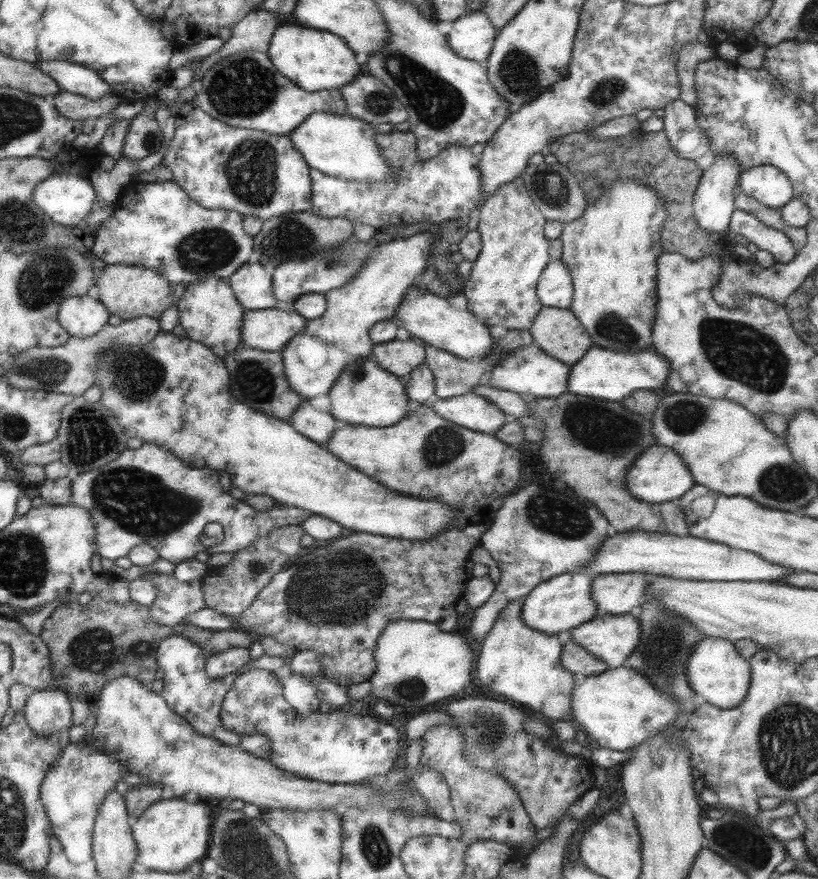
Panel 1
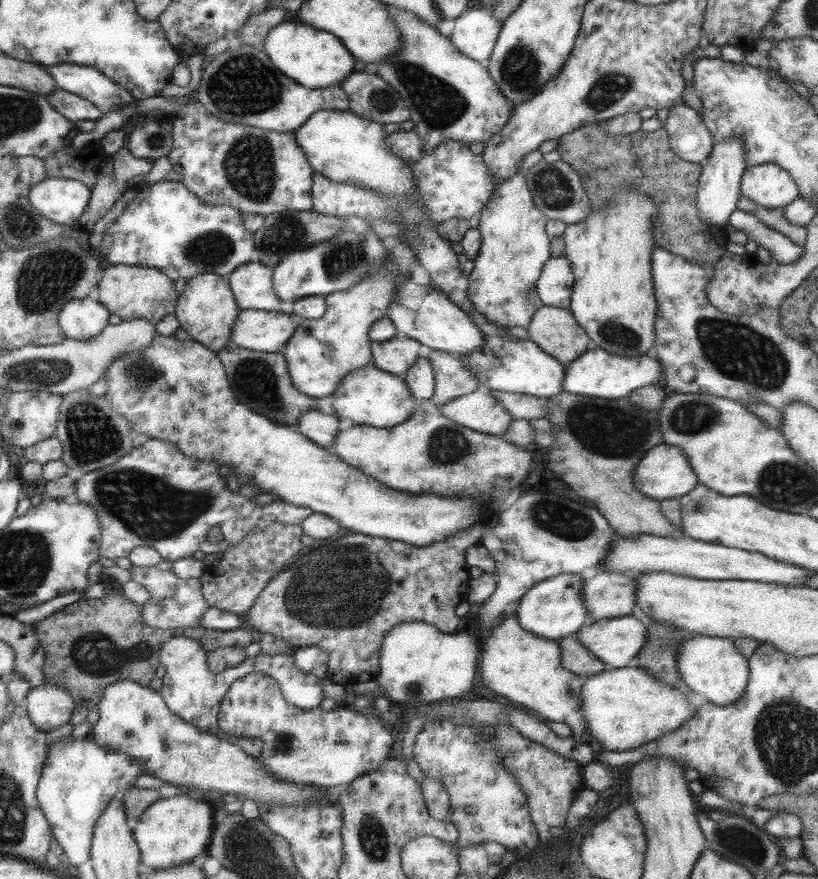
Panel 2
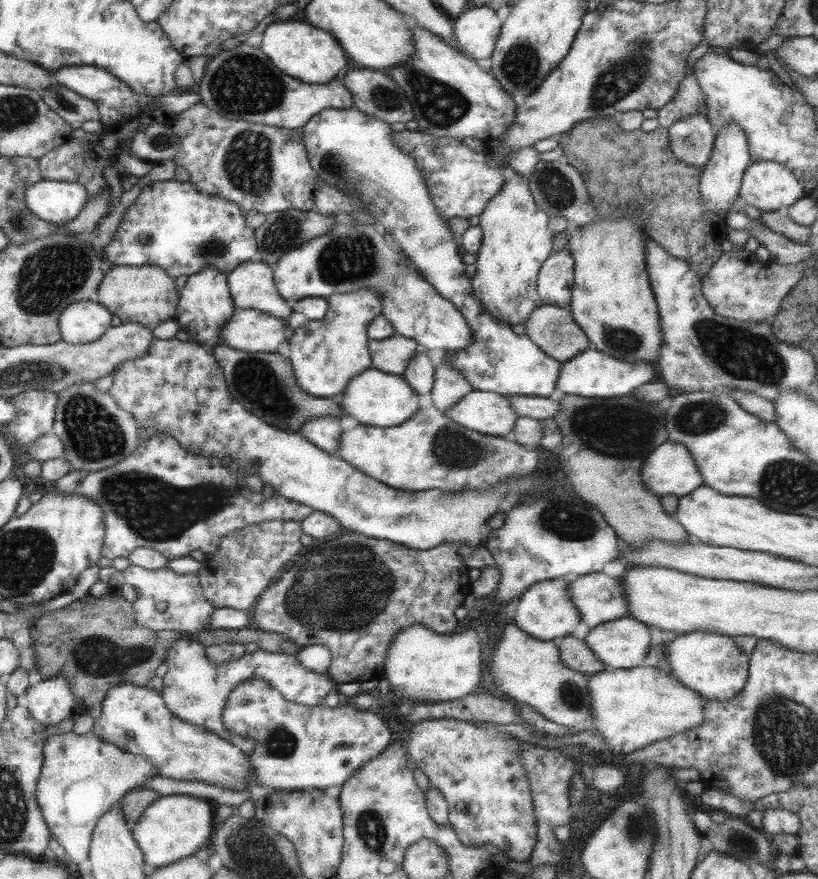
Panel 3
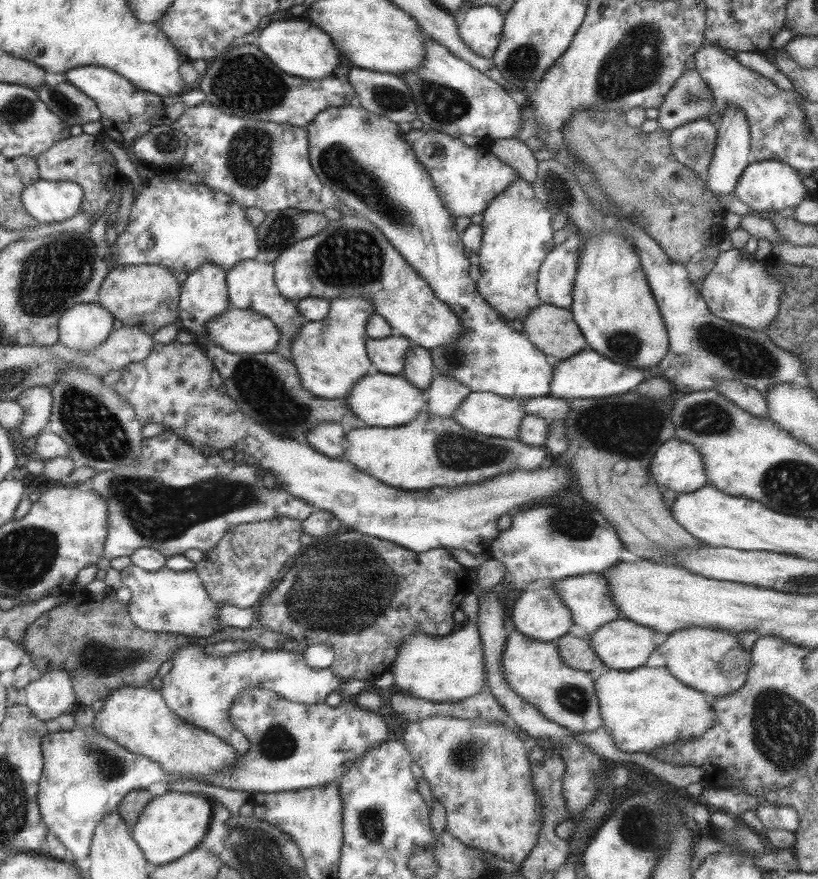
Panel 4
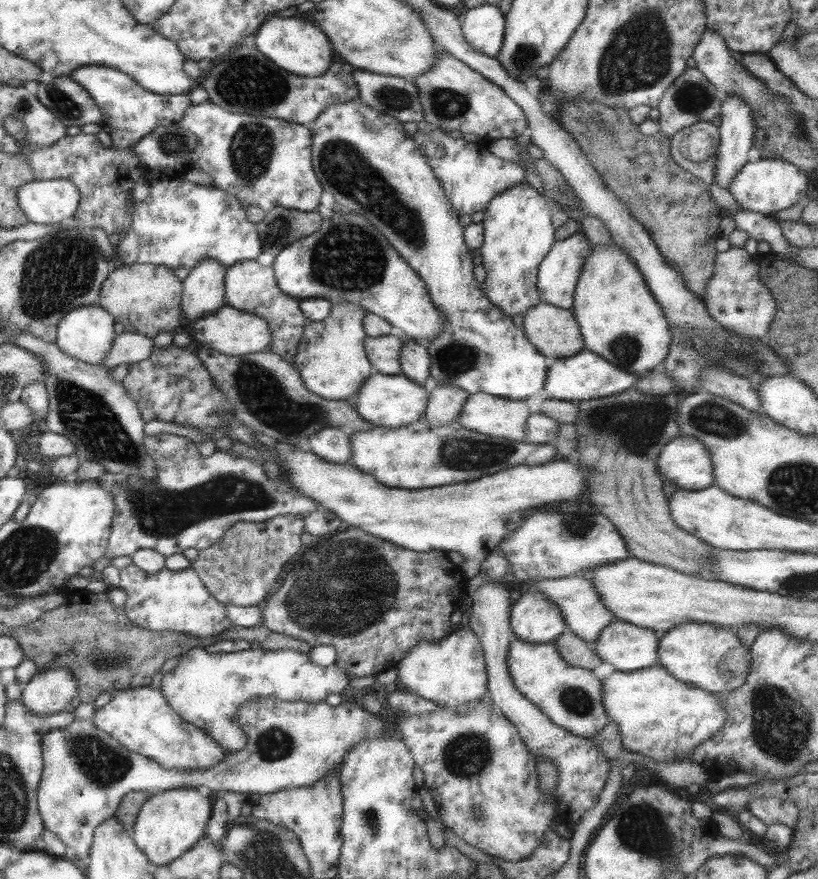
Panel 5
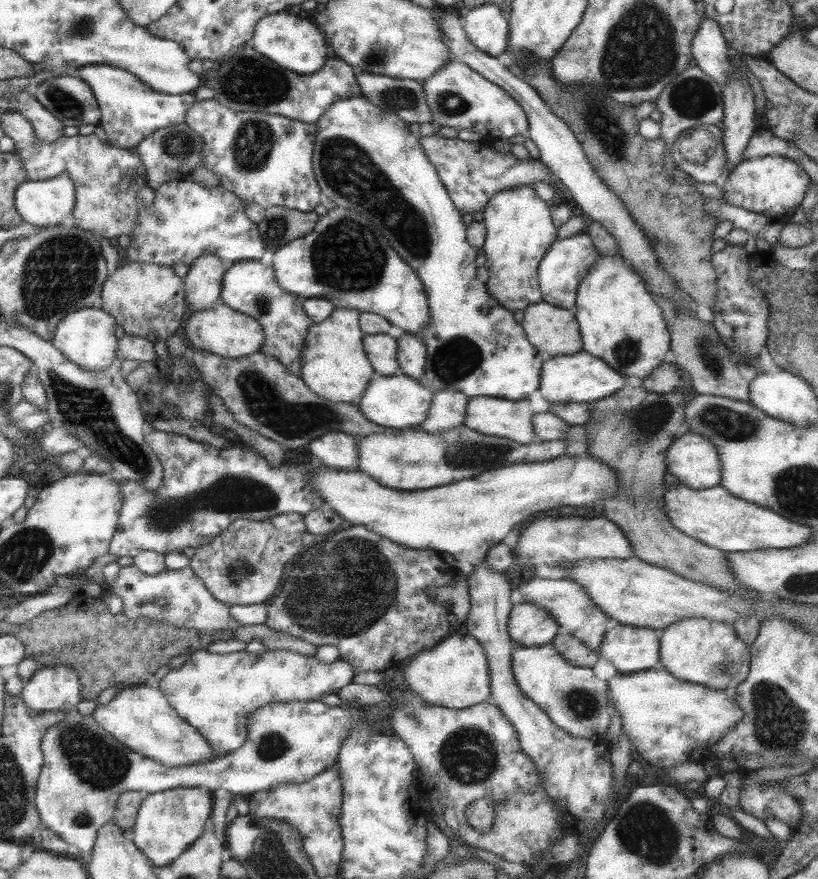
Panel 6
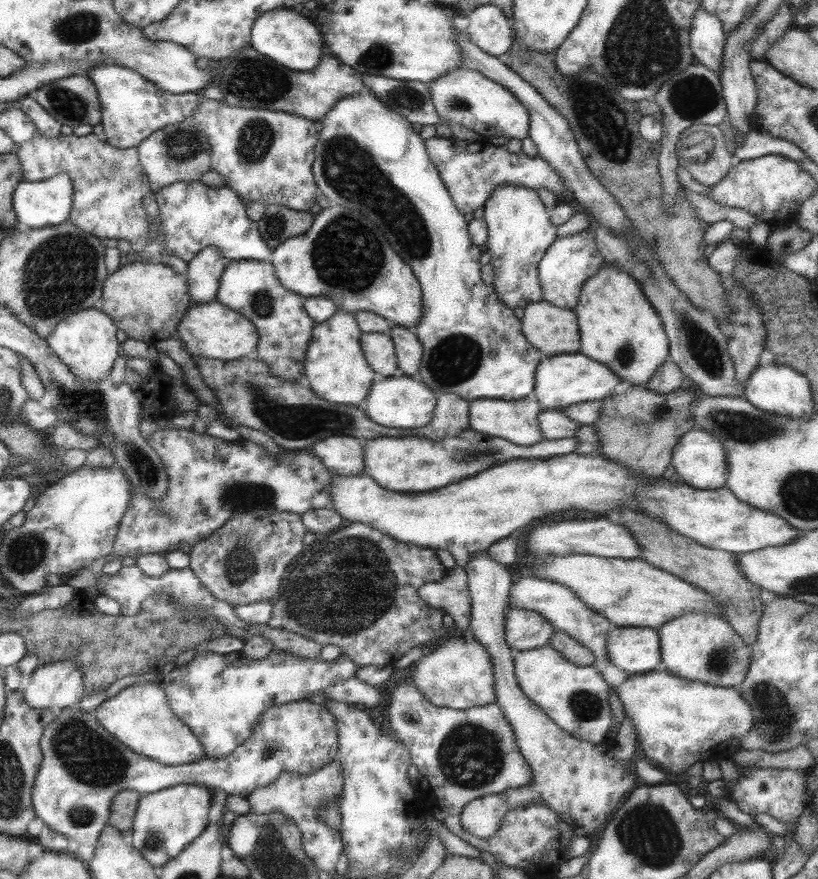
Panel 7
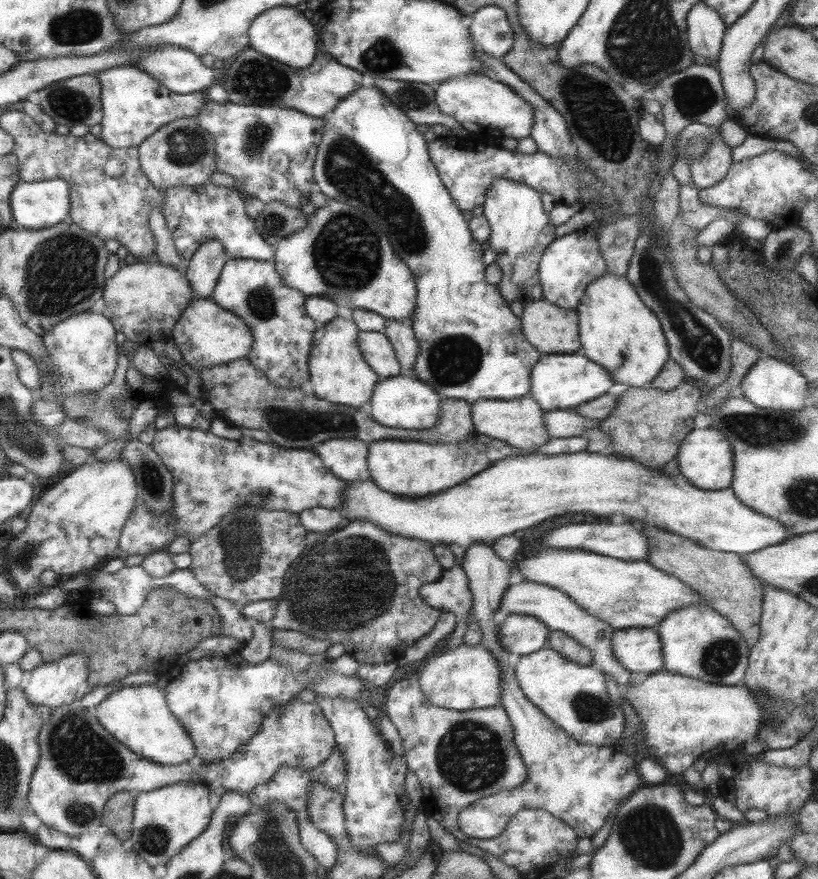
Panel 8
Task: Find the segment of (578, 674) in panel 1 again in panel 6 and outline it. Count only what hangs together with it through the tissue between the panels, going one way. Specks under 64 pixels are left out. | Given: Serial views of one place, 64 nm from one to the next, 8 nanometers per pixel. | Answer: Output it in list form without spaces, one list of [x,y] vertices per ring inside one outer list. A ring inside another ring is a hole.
[[[563,631],[558,632],[550,644],[574,666],[592,669],[598,660],[599,651],[592,650],[578,638]]]

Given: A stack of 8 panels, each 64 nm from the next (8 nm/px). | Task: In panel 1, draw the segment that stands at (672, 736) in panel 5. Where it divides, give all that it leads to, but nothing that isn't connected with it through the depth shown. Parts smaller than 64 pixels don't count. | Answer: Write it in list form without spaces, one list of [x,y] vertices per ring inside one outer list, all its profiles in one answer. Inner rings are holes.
[[[614,668],[576,682],[573,691],[574,723],[587,734],[594,746],[607,750],[624,751],[643,744],[654,734],[666,730],[681,714],[681,707],[669,692],[661,692],[648,678],[630,668]]]

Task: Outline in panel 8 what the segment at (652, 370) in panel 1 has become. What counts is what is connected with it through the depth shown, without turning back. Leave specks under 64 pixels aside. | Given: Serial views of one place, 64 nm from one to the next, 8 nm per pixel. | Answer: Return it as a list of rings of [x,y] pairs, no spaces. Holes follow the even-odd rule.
[[[578,352],[564,355],[541,355],[530,373],[529,395],[546,412],[572,409],[608,393],[614,383],[606,368],[602,368],[600,364],[592,362]]]

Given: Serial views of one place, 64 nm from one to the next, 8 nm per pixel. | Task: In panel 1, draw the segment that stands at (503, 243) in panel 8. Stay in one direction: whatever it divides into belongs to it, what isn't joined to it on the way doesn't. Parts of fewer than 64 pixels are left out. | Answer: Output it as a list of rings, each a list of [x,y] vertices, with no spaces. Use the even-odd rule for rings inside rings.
[[[518,177],[496,189],[479,207],[480,221],[476,231],[481,237],[481,249],[472,264],[470,278],[464,282],[467,309],[480,322],[490,326],[491,336],[498,340],[507,330],[528,330],[543,309],[537,297],[537,282],[548,262],[550,244],[544,228],[546,218]]]

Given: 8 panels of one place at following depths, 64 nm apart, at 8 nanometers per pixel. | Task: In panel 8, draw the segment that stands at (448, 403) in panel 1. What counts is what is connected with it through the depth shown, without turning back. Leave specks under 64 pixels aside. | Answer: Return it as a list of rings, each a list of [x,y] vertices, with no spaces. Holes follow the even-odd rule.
[[[529,394],[514,400],[486,400],[471,404],[472,424],[476,433],[506,442],[508,446],[526,453],[534,452],[551,439],[544,424],[545,413]]]

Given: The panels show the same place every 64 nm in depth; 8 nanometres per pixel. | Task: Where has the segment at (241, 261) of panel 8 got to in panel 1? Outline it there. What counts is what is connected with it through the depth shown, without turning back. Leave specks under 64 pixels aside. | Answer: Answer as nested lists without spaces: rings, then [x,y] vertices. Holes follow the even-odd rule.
[[[260,263],[243,265],[229,277],[236,300],[246,311],[275,308],[272,274]]]

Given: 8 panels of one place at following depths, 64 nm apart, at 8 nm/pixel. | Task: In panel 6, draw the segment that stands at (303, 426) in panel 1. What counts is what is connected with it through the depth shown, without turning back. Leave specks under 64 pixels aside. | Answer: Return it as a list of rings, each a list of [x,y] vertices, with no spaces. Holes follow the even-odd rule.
[[[326,432],[308,445],[313,460],[334,470],[356,471],[358,466],[357,435],[346,432]]]

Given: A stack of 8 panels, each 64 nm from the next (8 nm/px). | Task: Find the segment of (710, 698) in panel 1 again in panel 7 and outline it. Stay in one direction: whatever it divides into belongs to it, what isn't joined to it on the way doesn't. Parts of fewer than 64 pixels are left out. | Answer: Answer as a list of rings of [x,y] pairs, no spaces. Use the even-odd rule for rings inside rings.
[[[686,613],[670,619],[657,629],[660,636],[661,660],[664,670],[690,682],[740,689],[751,661],[749,645],[718,615]]]

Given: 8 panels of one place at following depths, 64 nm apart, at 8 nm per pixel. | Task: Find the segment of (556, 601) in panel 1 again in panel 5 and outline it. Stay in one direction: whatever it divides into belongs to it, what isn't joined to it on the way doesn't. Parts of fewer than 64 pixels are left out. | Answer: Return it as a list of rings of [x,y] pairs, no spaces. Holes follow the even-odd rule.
[[[527,589],[518,592],[518,597],[511,607],[509,621],[513,636],[530,644],[554,642],[562,633],[568,632],[558,606],[548,602],[548,598],[544,598],[540,592]]]

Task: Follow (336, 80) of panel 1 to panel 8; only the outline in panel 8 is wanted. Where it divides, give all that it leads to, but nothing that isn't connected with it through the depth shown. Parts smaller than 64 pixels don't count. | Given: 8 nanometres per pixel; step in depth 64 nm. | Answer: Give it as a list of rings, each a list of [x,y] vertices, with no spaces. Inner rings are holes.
[[[276,6],[264,11],[252,21],[248,38],[252,50],[295,69],[312,65],[320,42],[312,22],[296,6]]]

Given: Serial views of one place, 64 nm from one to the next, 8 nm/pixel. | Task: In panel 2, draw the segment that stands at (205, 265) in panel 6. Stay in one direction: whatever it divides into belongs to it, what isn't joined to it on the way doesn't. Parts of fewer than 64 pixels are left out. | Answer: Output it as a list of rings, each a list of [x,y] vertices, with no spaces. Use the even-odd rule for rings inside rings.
[[[202,274],[187,280],[184,291],[178,297],[174,316],[179,322],[179,327],[188,333],[189,339],[218,354],[218,351],[232,344],[231,330],[240,310],[225,277],[216,274]]]

